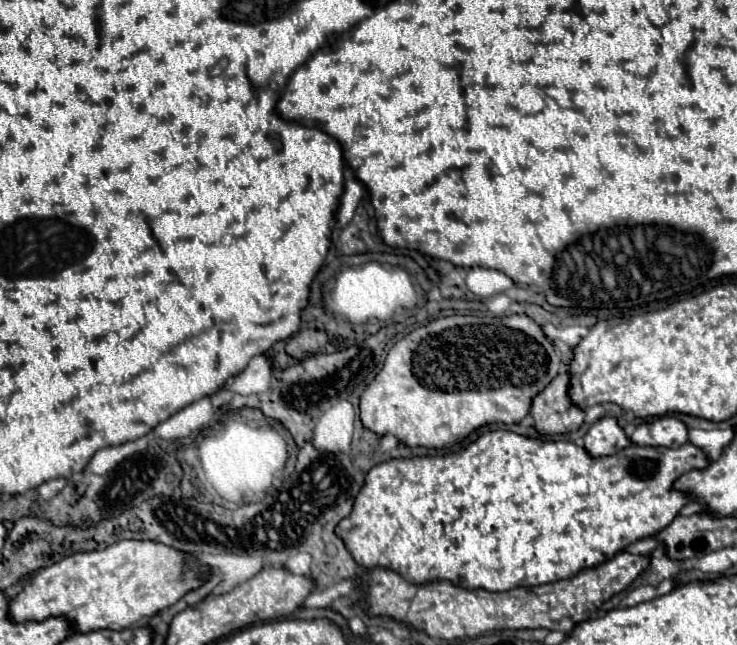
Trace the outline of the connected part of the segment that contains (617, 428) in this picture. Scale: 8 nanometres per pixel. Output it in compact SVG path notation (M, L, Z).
M615 417L599 419L585 435L585 449L589 453L595 453L595 457L619 453L619 449L625 449L627 445L631 445L631 439Z

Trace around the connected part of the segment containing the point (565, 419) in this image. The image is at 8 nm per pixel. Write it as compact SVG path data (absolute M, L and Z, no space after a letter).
M561 367L559 375L531 405L531 415L535 417L535 429L543 435L571 433L583 425L585 411L569 399L571 373Z

